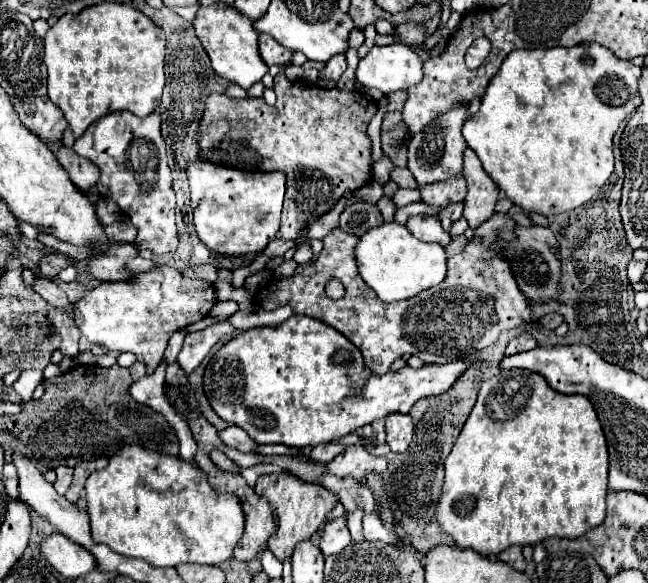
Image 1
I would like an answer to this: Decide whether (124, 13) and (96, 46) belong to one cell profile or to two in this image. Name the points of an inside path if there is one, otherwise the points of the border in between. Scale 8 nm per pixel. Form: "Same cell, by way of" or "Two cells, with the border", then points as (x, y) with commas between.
Same cell, by way of (109, 21)

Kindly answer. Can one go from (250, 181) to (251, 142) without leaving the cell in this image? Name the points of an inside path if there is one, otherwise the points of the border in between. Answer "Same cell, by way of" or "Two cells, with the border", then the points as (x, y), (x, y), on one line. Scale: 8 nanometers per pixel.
Two cells, with the border (200, 156), (203, 159), (211, 160), (213, 163), (228, 165), (232, 168), (251, 171), (284, 172), (287, 176), (287, 182), (278, 236)

